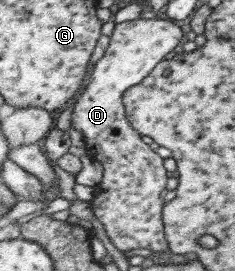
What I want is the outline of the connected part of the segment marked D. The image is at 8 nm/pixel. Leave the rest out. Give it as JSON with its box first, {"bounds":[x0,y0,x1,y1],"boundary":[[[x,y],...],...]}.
{"bounds":[70,17,181,253],"boundary":[[[139,17],[115,24],[108,37],[107,50],[91,68],[91,77],[70,110],[70,124],[83,134],[85,153],[103,168],[88,206],[103,226],[109,242],[122,253],[137,248],[157,253],[169,249],[161,220],[164,202],[159,200],[168,179],[163,161],[131,127],[121,98],[125,90],[141,82],[166,54],[173,51],[181,36],[179,26],[169,18]]]}

